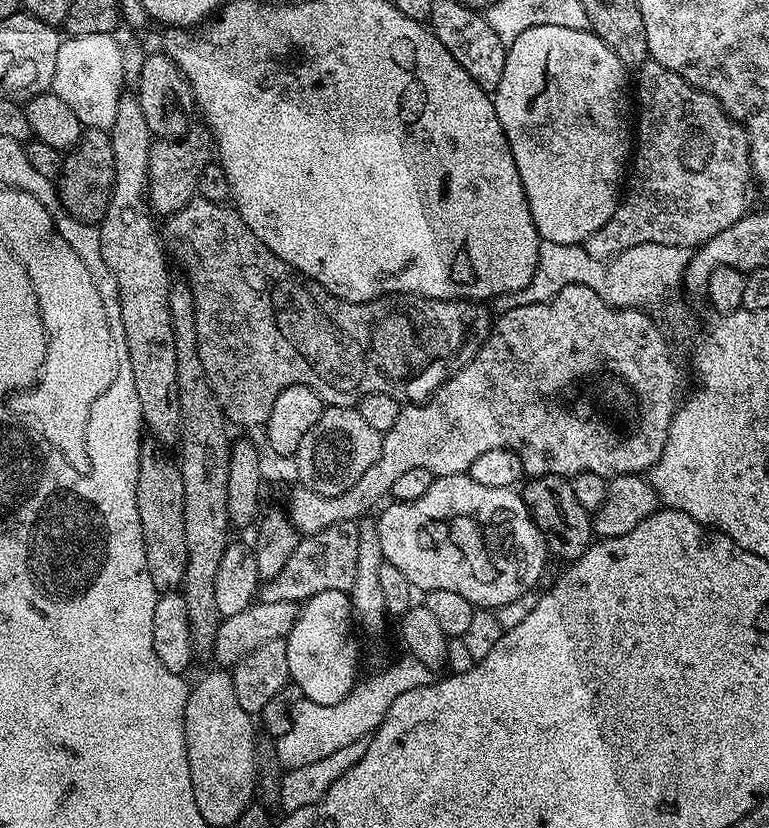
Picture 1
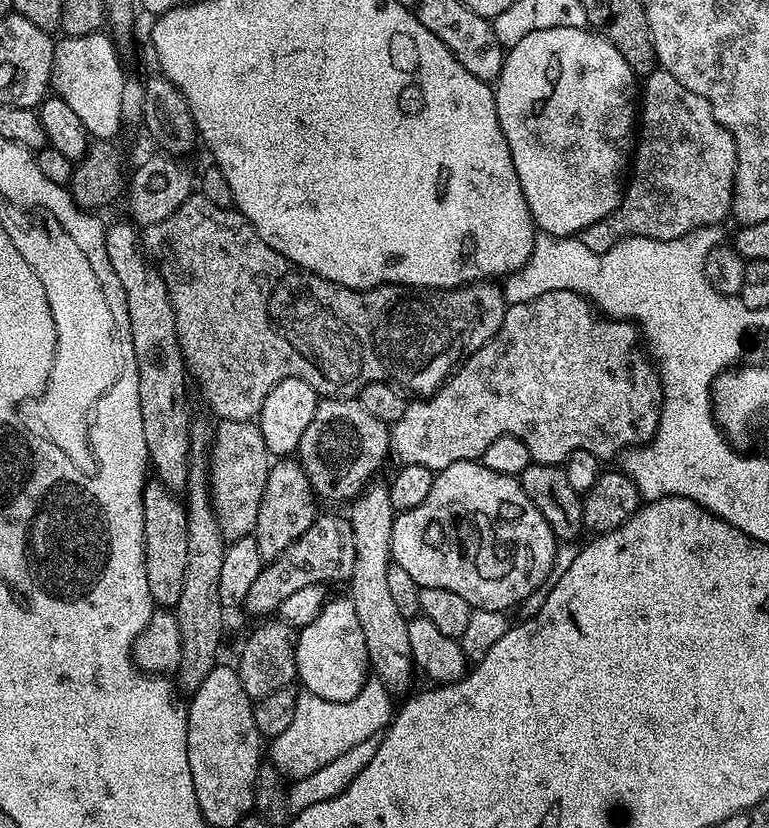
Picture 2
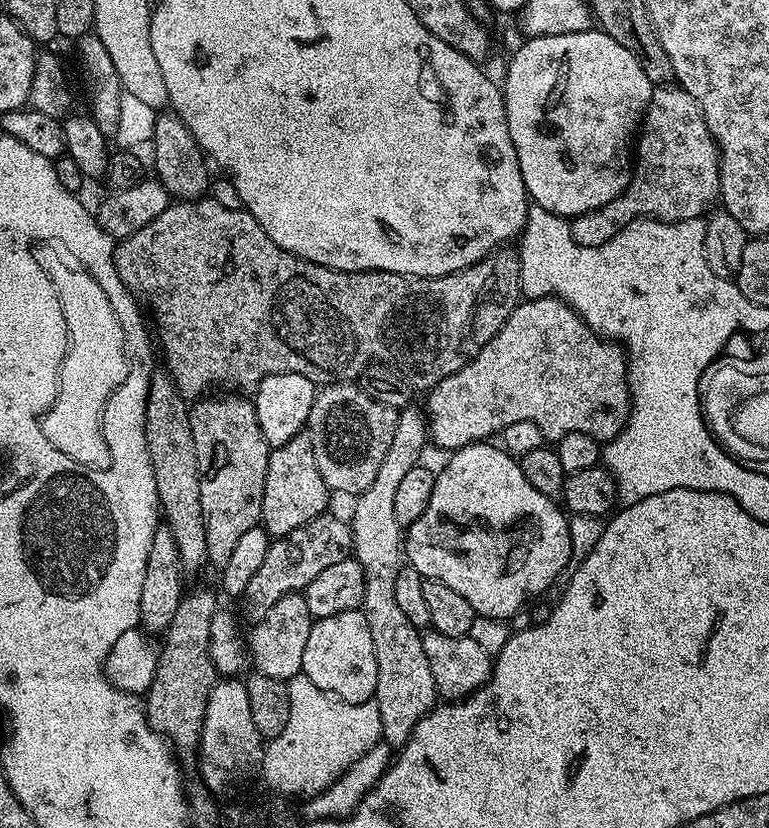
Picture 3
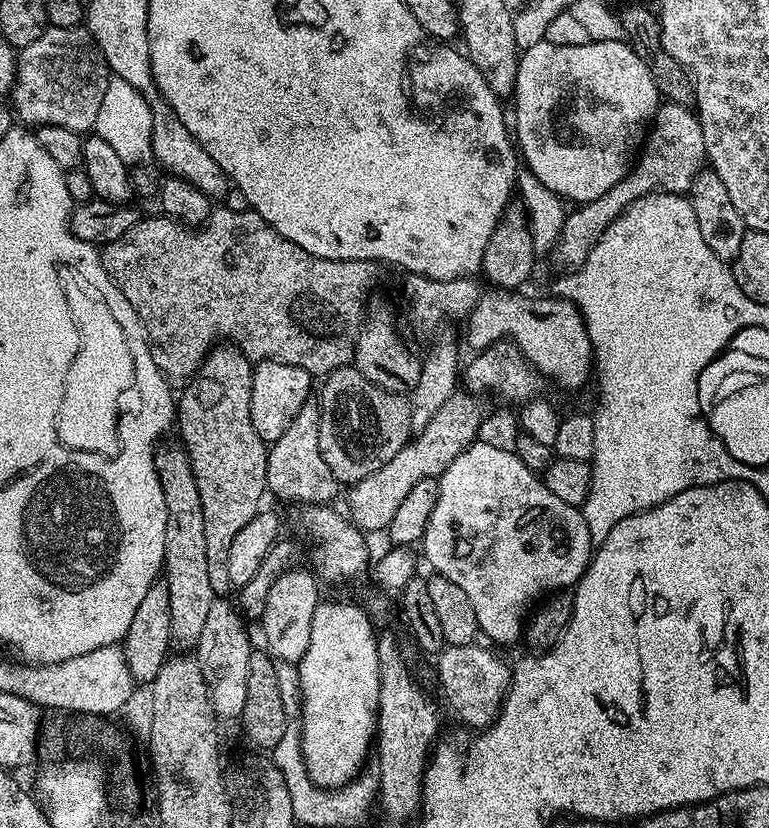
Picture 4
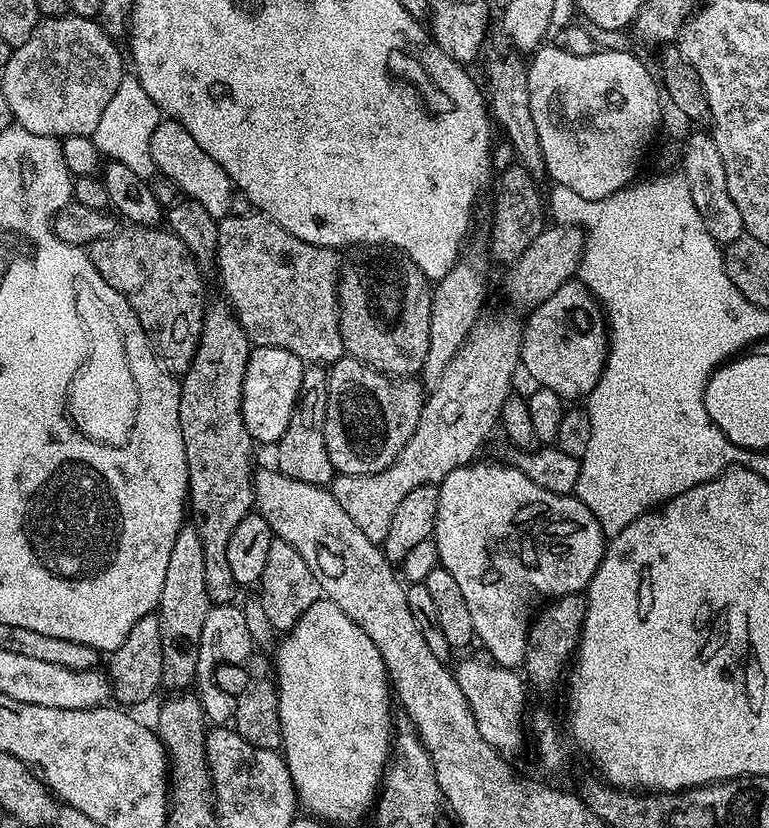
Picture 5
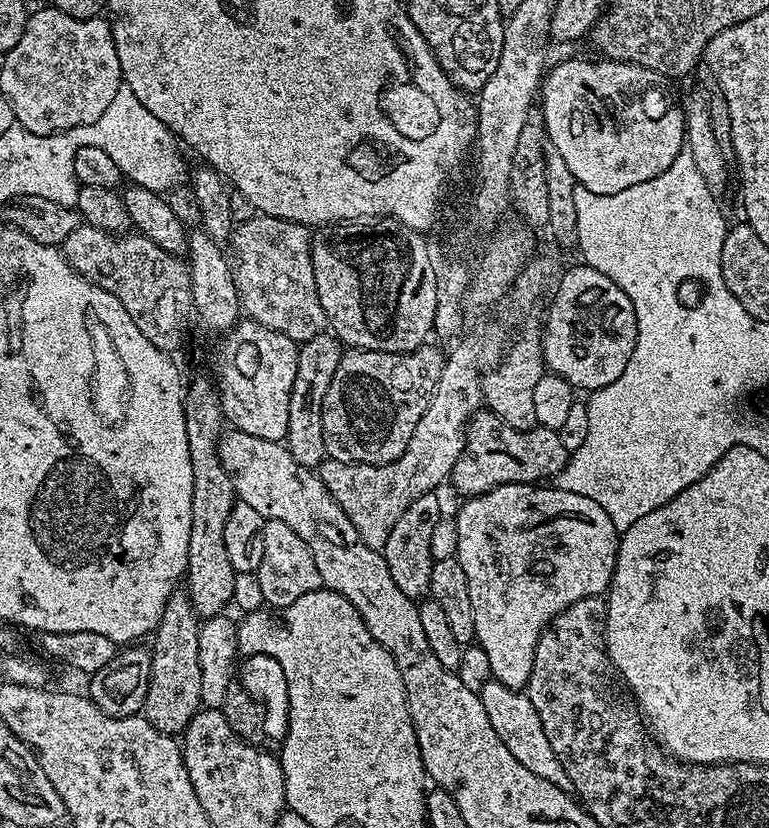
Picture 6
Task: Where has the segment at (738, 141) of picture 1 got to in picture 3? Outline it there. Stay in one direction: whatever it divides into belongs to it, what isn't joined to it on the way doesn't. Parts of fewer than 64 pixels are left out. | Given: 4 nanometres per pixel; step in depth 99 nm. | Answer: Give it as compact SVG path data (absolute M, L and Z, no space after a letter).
M653 87L634 148L634 164L632 177L622 194L606 202L606 206L598 206L598 210L590 210L571 221L572 241L582 246L602 246L635 220L695 220L703 217L715 205L712 203L717 203L720 194L720 151L716 149L716 140L706 126L702 106L698 106L698 102L690 98L684 88Z

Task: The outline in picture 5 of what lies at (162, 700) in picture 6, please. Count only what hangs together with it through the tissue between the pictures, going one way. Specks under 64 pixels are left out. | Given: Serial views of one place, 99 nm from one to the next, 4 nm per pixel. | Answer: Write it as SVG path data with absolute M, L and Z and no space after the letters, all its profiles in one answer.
M188 522L178 530L174 547L170 550L170 563L166 565L166 578L158 605L160 633L162 634L162 684L168 690L184 690L197 679L198 646L210 607L206 590L206 557L202 554L202 538L198 538L196 525Z

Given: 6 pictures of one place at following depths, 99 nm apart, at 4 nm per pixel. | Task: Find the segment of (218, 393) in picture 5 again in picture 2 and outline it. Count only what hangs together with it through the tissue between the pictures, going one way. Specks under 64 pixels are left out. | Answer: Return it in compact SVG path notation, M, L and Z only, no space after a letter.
M220 420L212 436L212 457L207 457L208 490L212 509L218 518L218 530L225 541L251 536L256 531L258 506L266 490L270 457L259 423L251 420Z

